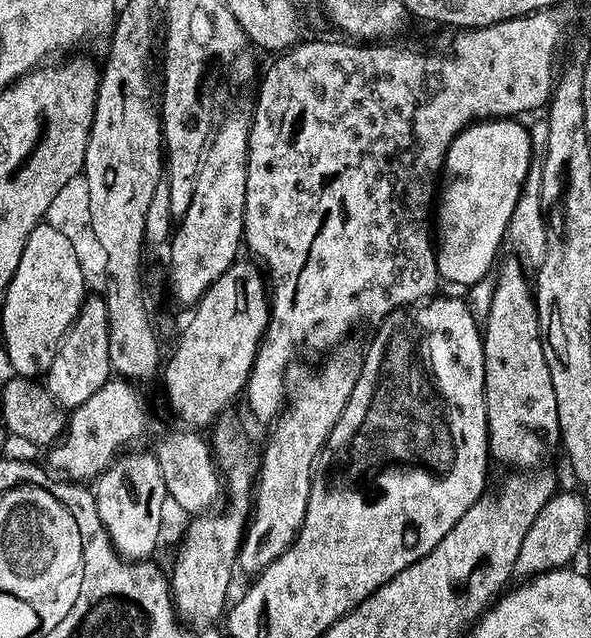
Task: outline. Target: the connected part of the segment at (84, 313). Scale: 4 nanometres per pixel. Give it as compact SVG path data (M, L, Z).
M89 294L80 307L72 328L56 348L56 356L46 372L46 386L53 399L64 409L81 407L98 389L102 389L113 374L108 336L108 300Z

